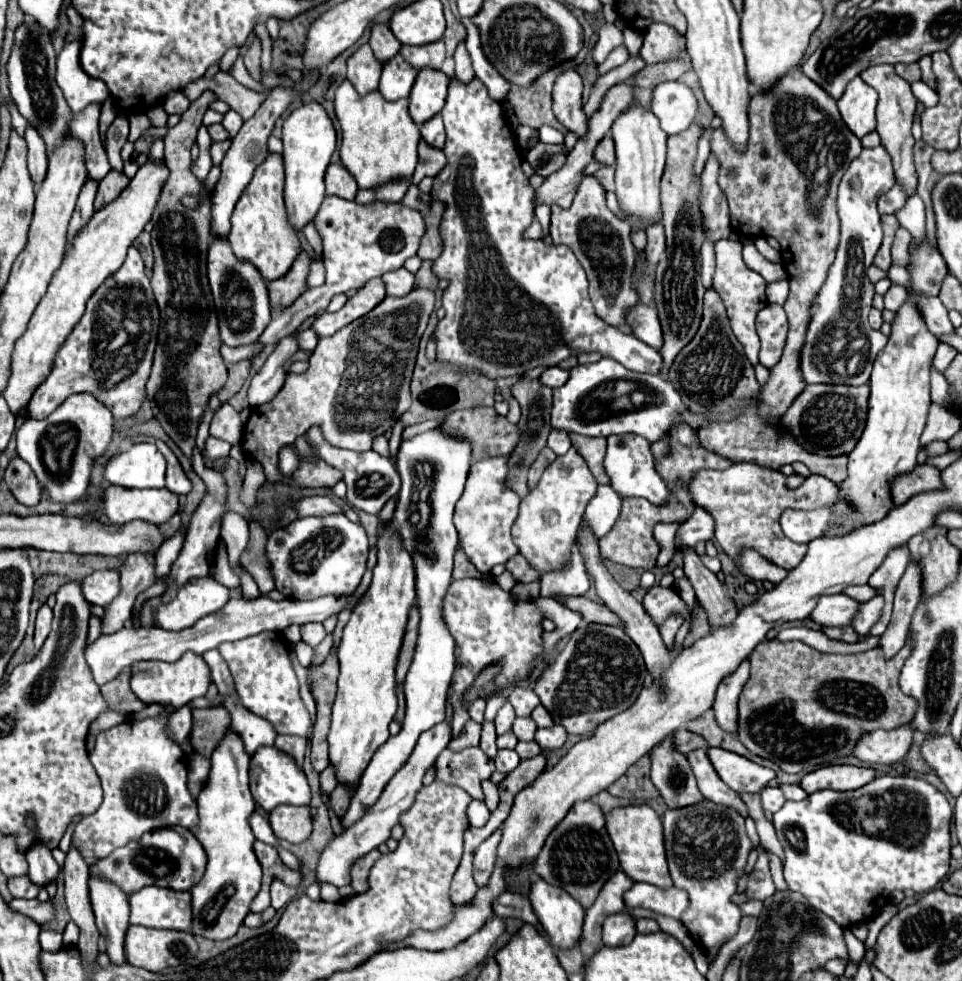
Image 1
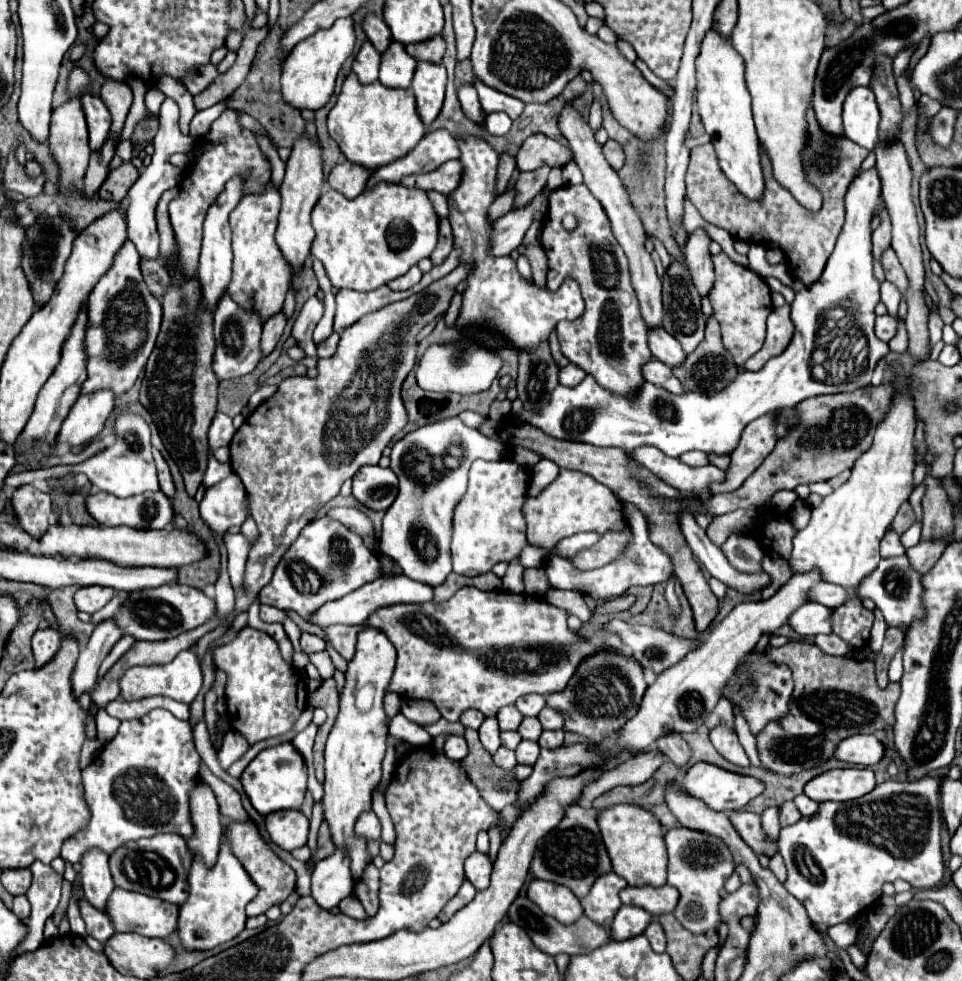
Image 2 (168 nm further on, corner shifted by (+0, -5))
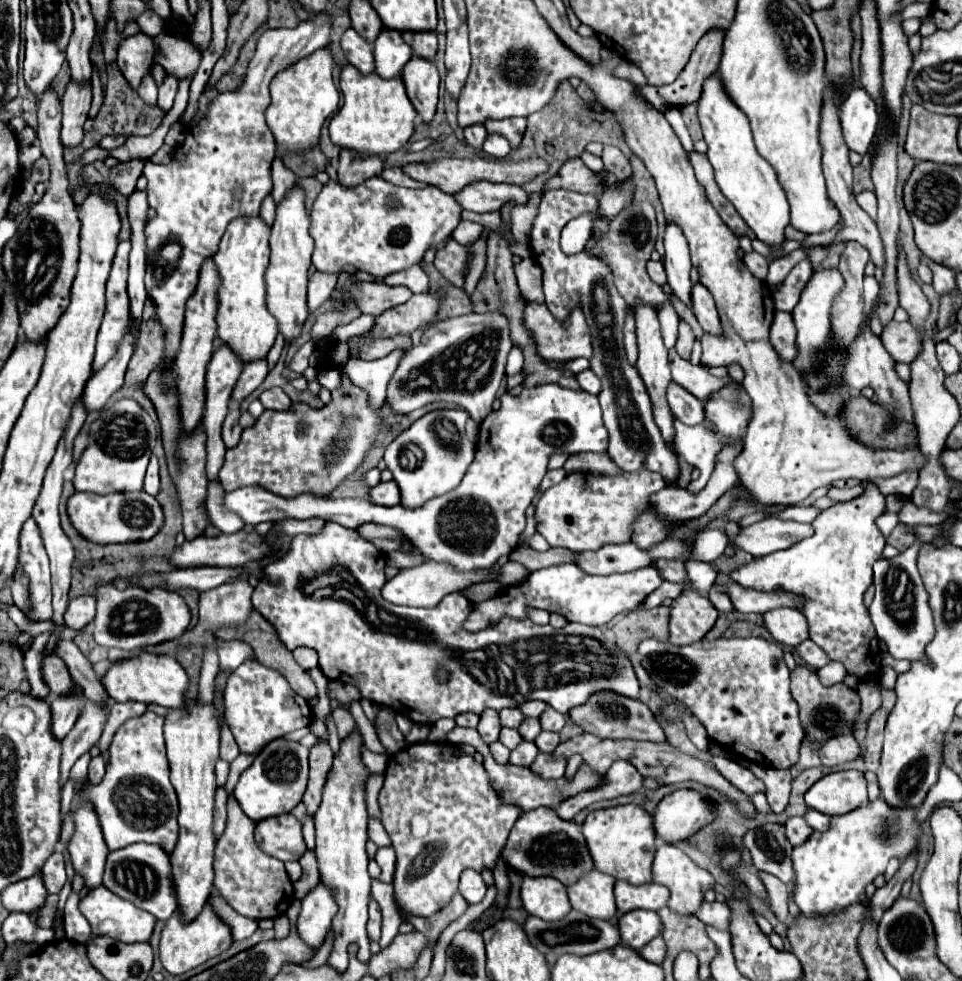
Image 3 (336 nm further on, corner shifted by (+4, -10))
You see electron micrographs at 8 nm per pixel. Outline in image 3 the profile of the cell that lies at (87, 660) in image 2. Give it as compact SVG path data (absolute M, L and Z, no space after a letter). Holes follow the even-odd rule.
M75 686L75 692L79 692L79 696L69 696L67 700L63 700L63 696L49 696L49 704L51 704L51 714L53 714L53 734L61 740L67 736L67 732L73 728L85 698L83 698L83 690Z

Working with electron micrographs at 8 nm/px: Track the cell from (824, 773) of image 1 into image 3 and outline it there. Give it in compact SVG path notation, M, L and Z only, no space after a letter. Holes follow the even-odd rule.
M859 770L827 774L807 790L805 802L827 816L851 812L867 802L867 780Z

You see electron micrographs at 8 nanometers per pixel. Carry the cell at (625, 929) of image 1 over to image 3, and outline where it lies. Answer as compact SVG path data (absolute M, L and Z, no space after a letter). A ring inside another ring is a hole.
M631 910L619 918L621 944L641 950L651 938L661 934L661 920L651 910Z

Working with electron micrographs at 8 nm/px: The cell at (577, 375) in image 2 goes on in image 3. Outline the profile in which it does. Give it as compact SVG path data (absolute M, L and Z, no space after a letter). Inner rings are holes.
M583 370L583 372L575 374L575 376L577 376L577 382L579 382L579 386L583 390L587 390L591 394L599 394L599 378L591 370Z

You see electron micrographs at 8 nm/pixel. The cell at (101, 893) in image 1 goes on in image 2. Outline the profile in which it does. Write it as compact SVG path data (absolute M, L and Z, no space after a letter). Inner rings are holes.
M87 849L81 857L81 881L85 897L93 907L103 911L107 897L115 889L115 883L109 873L109 855L101 849Z

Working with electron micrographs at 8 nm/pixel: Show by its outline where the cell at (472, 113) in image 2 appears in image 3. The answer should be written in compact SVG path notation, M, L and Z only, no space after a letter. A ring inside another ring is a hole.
M471 124L471 128L465 128L465 140L473 146L473 148L481 148L485 142L487 130L483 124Z

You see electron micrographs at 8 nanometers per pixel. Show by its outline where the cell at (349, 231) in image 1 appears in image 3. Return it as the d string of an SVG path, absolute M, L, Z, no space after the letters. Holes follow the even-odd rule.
M373 176L355 188L345 188L337 184L333 178L329 178L329 182L323 186L311 208L309 234L315 240L313 266L319 272L341 272L347 264L351 264L357 270L363 270L377 280L383 280L389 274L419 264L425 250L443 244L447 236L451 236L459 220L461 220L461 206L453 200L453 196L441 192L435 186L427 186L423 190L411 190L393 186L385 182L381 176Z

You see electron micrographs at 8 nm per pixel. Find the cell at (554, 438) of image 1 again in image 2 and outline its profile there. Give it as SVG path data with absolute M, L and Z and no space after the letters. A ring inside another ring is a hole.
M543 459L541 463L537 463L533 467L533 479L531 479L531 487L529 487L529 497L537 497L545 485L553 483L559 475L559 465L549 461L549 459Z

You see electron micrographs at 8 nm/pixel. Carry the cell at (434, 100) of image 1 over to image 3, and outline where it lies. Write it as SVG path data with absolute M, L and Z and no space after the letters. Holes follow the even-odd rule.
M411 58L403 68L403 84L421 122L429 122L437 108L439 72L431 60Z

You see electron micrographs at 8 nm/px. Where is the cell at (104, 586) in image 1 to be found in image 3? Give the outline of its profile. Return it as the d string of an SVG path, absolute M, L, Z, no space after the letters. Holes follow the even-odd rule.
M77 596L69 602L67 612L65 612L65 624L69 628L83 628L95 618L95 596Z

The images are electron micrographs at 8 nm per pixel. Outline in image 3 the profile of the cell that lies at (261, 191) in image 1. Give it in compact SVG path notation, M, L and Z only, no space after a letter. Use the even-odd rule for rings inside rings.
M239 216L239 220L231 220L227 226L227 232L223 234L223 240L219 244L219 252L215 254L215 264L219 268L219 274L223 278L223 284L219 288L219 310L217 310L217 336L245 360L257 360L267 356L271 350L275 336L277 336L277 320L267 312L267 284L265 284L265 272L269 264L269 234L271 226L263 222L261 216Z

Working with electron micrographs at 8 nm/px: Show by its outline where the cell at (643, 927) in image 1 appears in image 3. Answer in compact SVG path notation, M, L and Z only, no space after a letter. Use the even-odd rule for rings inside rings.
M655 936L655 940L641 948L641 956L653 964L661 964L665 958L665 940L661 936Z

